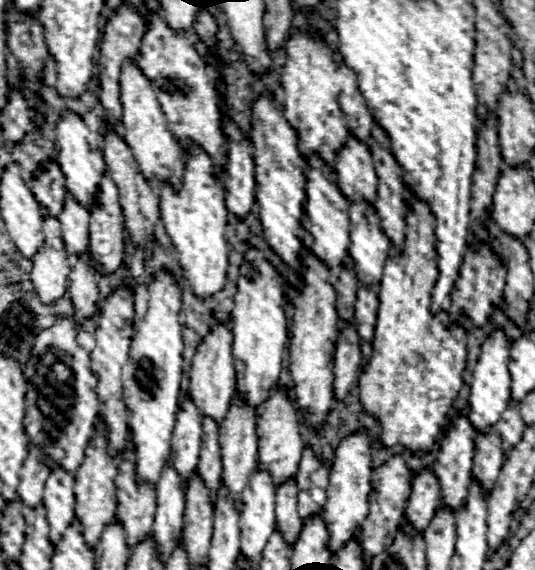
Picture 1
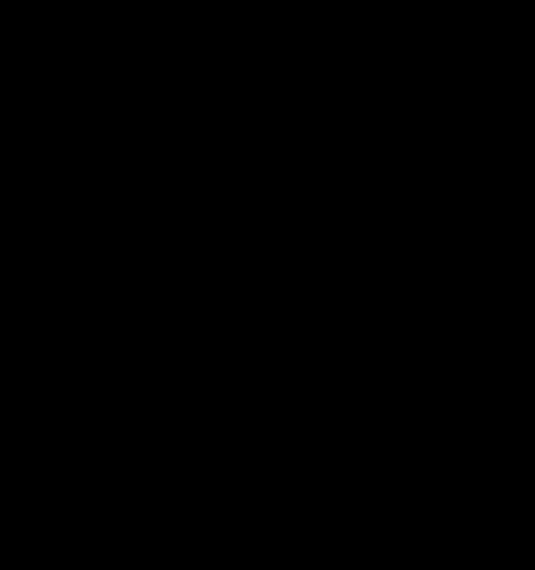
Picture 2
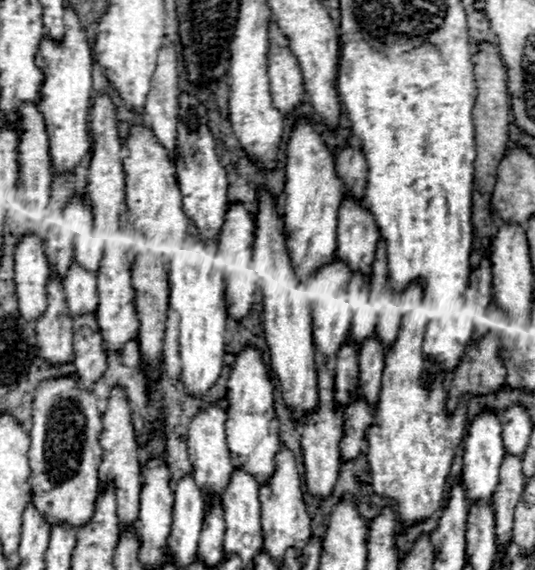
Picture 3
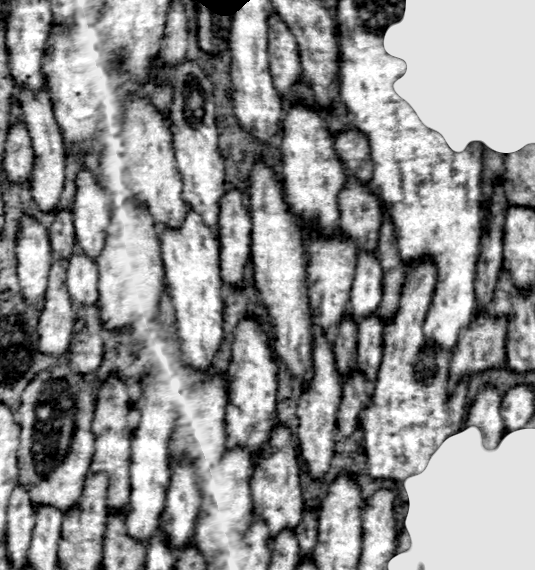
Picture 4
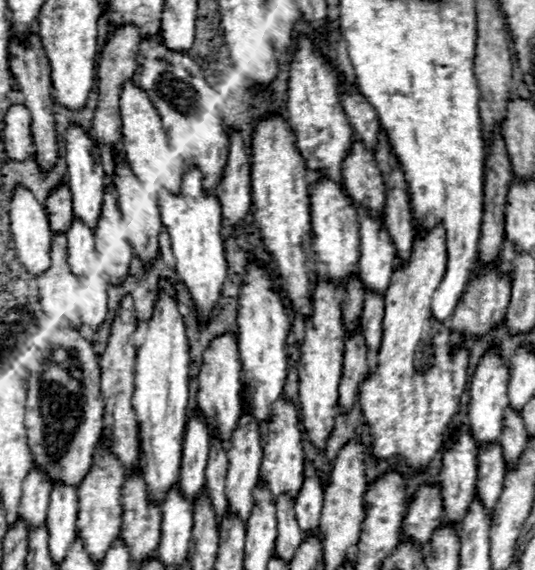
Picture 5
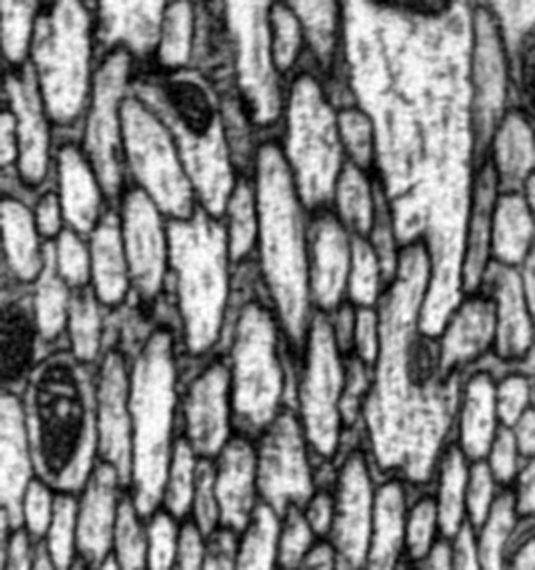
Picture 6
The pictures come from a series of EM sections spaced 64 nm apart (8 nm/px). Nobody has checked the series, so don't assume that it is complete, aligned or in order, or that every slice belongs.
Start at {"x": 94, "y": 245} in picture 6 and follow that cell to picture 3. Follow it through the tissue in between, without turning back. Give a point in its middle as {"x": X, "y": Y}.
{"x": 117, "y": 312}

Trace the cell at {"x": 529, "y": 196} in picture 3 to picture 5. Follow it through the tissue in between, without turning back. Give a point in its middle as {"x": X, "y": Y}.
{"x": 525, "y": 138}

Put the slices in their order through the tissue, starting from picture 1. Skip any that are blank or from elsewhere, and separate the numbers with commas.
1, 5, 6, 4, 3

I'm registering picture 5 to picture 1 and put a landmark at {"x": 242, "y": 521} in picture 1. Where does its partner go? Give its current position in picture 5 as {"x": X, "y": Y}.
{"x": 247, "y": 519}

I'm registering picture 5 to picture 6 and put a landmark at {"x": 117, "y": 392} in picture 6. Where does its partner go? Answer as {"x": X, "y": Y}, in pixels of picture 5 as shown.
{"x": 124, "y": 385}

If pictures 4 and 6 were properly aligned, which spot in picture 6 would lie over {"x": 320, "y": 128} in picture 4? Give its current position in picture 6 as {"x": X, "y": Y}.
{"x": 323, "y": 121}

